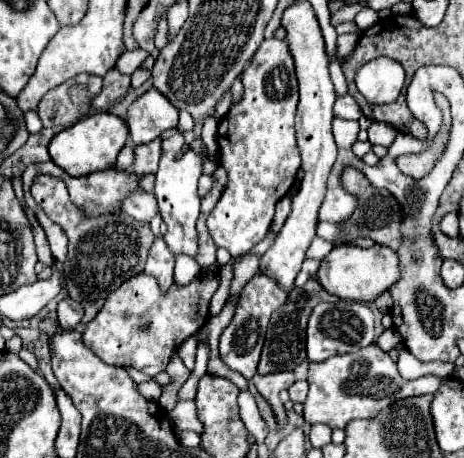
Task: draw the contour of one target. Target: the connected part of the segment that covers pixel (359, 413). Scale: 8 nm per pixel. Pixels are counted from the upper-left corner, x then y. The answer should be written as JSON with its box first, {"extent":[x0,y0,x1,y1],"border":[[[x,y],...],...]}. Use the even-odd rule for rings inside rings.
{"extent":[303,344,441,428],"border":[[[371,344],[357,352],[331,356],[325,362],[311,362],[307,382],[309,382],[309,396],[303,410],[305,422],[307,424],[323,422],[329,424],[331,428],[345,428],[349,420],[373,418],[379,410],[383,410],[395,400],[435,394],[441,378],[423,376],[417,380],[405,380],[397,372],[397,364],[389,358],[389,354],[383,352],[377,344]]]}

